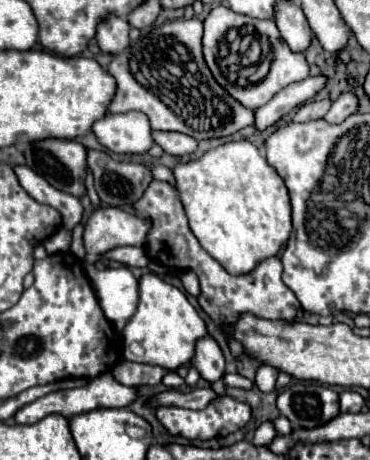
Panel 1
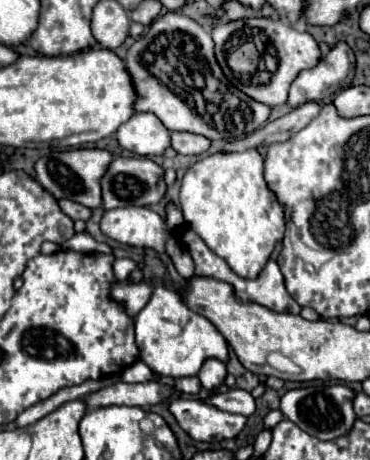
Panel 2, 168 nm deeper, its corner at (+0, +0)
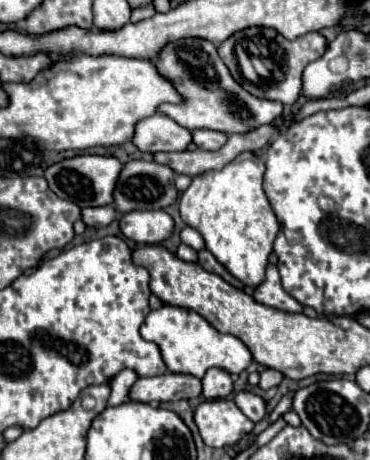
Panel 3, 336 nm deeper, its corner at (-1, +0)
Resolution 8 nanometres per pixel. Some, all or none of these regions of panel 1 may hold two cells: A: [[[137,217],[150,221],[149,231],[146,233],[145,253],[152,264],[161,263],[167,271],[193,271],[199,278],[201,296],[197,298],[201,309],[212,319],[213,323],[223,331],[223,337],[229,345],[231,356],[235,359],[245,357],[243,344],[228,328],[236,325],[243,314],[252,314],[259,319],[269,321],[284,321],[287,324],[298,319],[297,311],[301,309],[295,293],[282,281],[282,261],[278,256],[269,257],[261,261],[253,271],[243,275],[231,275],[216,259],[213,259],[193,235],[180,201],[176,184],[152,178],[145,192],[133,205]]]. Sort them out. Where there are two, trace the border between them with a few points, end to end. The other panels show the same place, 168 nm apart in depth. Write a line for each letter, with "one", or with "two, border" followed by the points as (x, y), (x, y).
A: one

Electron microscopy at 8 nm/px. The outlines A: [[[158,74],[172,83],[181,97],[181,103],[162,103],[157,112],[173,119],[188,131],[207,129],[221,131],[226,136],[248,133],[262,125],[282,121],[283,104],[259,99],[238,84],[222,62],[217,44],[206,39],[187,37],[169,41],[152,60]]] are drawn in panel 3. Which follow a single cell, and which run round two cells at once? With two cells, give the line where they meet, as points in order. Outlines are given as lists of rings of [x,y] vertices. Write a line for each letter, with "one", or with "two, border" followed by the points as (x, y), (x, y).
A: one

